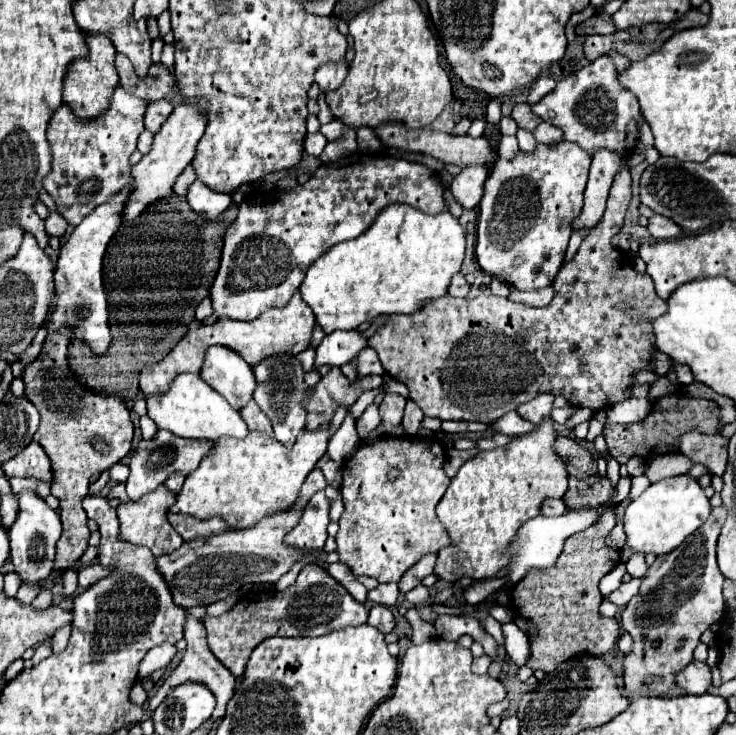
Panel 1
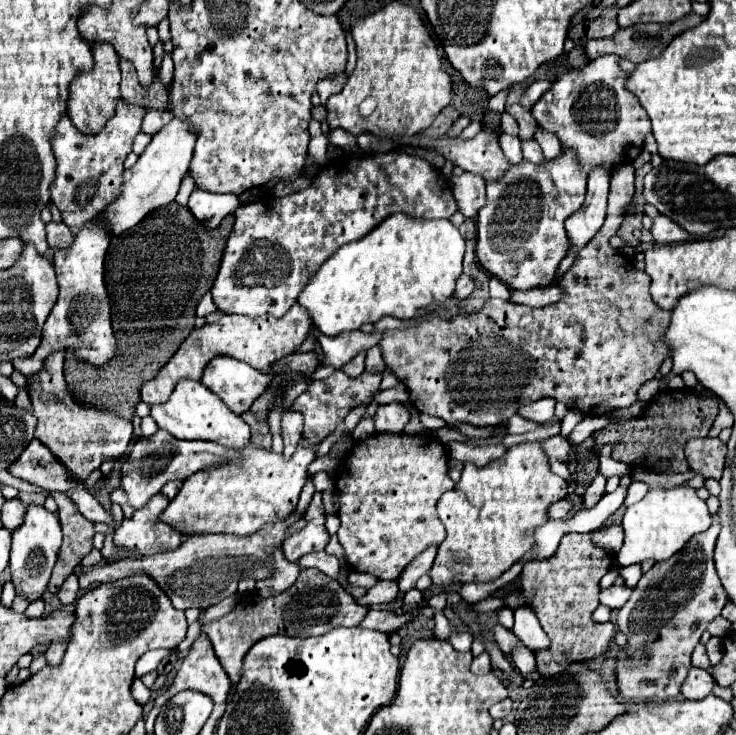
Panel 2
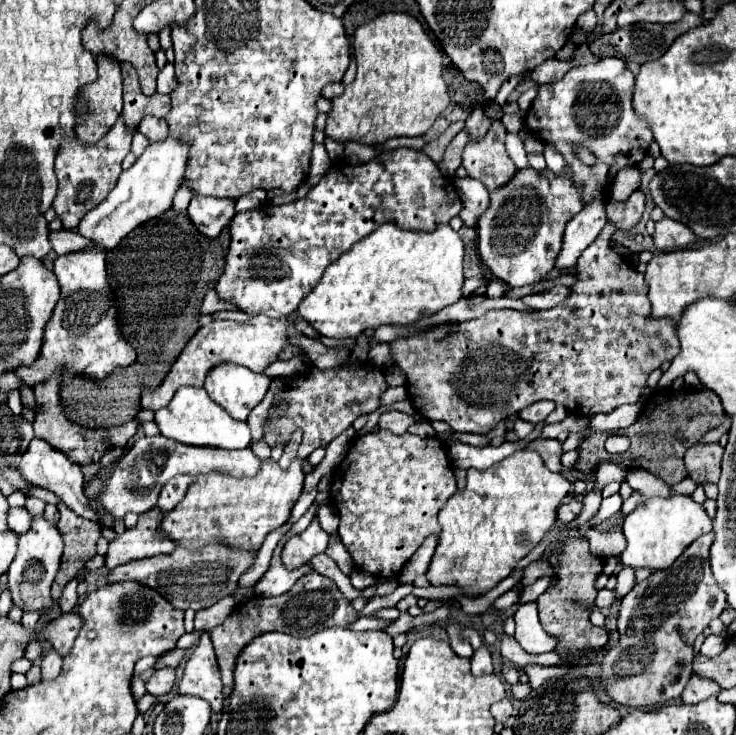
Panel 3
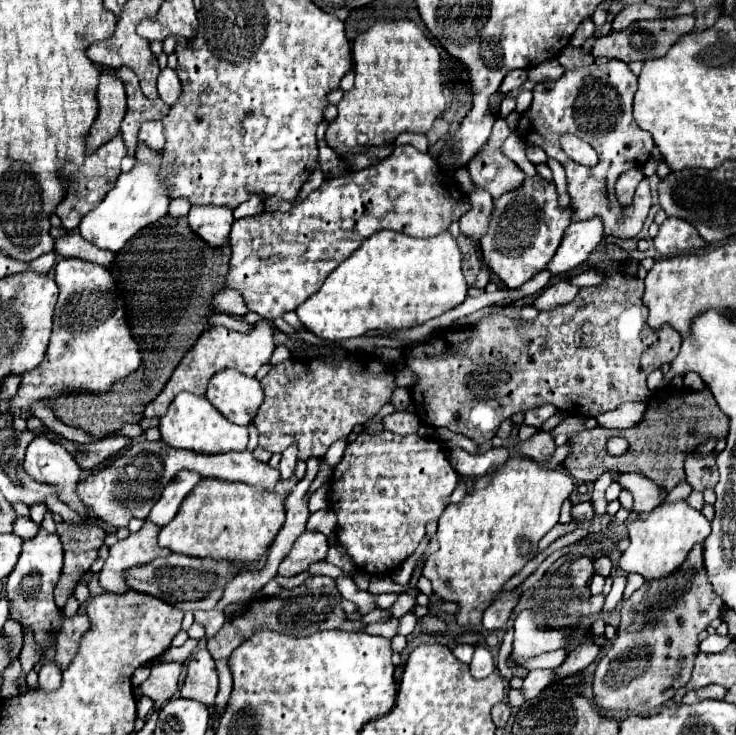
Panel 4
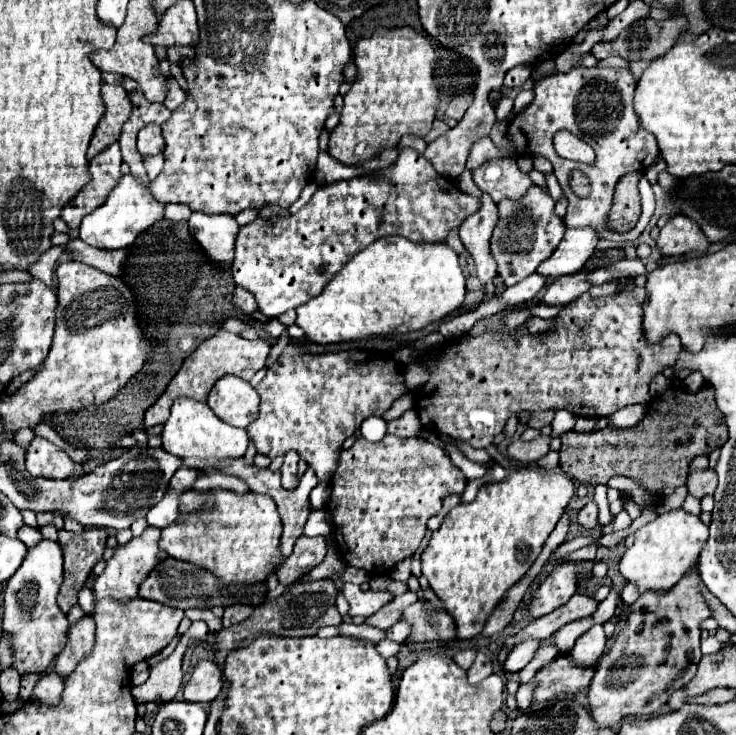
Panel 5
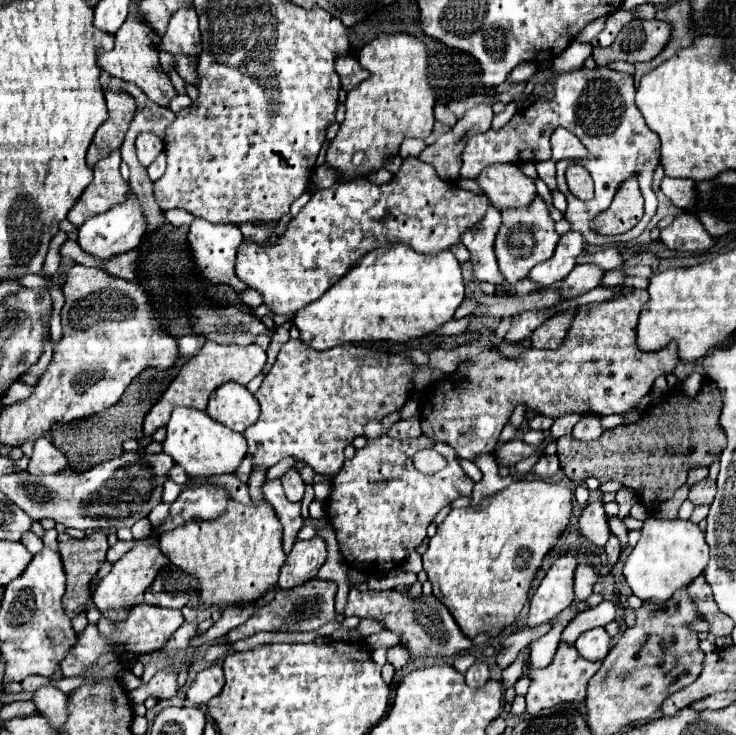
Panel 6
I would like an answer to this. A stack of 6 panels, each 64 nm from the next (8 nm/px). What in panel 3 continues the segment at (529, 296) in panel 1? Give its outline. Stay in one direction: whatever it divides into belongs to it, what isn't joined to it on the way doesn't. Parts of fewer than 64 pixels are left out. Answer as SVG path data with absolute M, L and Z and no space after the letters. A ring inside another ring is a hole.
M556 286L554 290L546 290L546 292L538 292L538 294L526 294L520 300L526 306L530 306L532 310L546 310L546 308L560 304L568 296L568 292L570 290L566 286Z

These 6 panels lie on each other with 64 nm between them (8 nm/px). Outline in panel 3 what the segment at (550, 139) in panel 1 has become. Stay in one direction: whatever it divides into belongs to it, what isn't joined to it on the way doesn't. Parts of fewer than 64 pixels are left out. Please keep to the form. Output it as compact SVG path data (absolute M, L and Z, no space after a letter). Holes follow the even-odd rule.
M542 142L544 144L544 158L546 158L546 166L552 170L552 172L562 172L564 168L564 156L554 148L554 144L548 144L548 142Z

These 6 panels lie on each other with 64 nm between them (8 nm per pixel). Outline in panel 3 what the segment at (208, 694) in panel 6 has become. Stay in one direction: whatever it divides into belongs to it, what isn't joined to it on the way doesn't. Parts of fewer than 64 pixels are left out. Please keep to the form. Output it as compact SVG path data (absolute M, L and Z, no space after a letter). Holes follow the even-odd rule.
M202 634L198 646L194 648L192 656L186 662L184 674L178 682L178 692L208 700L216 716L216 714L222 714L222 708L224 708L222 688L224 688L224 682L222 682L220 668L216 664L210 636Z

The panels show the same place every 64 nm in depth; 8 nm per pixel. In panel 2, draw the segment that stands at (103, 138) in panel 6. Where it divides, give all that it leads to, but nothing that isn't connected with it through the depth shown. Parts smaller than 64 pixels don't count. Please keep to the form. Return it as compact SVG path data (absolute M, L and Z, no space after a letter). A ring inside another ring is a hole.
M92 44L92 54L94 54L94 66L90 72L80 72L74 76L70 82L70 94L68 94L68 116L72 118L72 124L82 130L84 134L100 132L104 124L108 122L110 114L116 108L116 100L120 98L120 68L116 56L116 50L112 44Z

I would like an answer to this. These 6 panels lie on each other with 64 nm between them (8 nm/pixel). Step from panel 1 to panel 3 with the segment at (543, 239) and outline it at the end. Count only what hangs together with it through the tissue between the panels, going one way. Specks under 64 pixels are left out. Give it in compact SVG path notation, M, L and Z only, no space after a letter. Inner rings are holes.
M568 164L564 166L562 174L554 174L552 170L538 172L534 168L518 170L512 176L512 180L508 180L504 186L490 190L490 206L478 220L478 252L482 262L492 270L496 278L504 280L510 288L530 286L544 280L548 272L556 268L556 260L562 250L562 236L566 222L572 216L576 216L576 212L580 212L582 206L584 206L582 188L576 186Z

